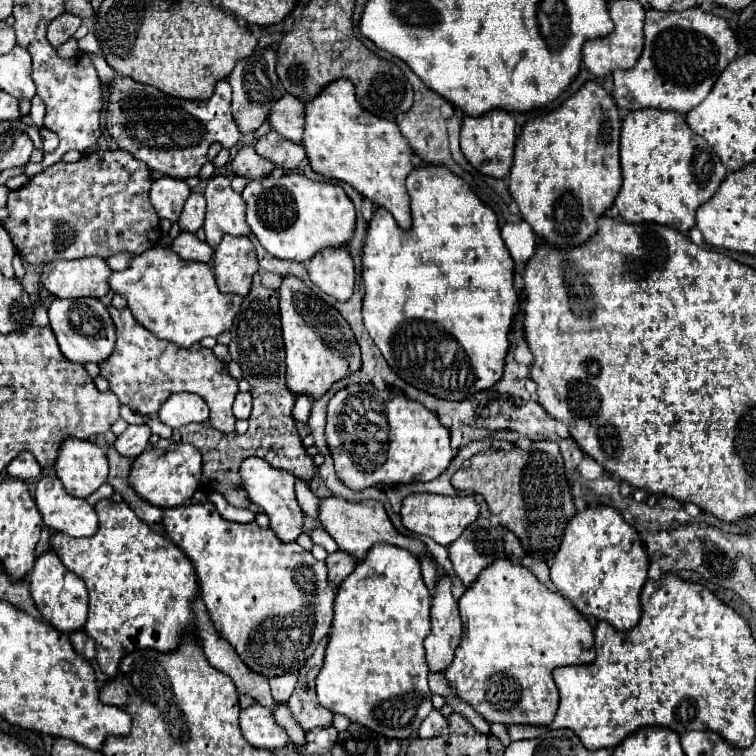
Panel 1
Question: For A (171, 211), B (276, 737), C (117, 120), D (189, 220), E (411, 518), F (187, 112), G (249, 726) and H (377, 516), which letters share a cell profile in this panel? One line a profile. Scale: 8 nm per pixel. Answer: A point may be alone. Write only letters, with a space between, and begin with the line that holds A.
A
B G
C F
D
E
H

